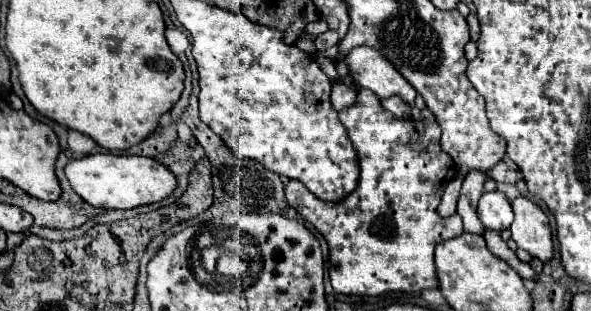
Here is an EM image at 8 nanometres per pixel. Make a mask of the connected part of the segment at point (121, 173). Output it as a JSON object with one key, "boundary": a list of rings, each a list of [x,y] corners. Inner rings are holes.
{"boundary":[[[94,153],[82,159],[74,159],[64,167],[64,173],[72,189],[92,207],[102,209],[134,209],[138,205],[150,205],[168,197],[174,187],[174,175],[156,159],[138,155],[114,155]]]}

